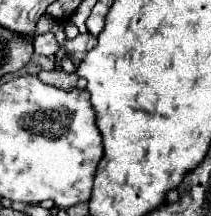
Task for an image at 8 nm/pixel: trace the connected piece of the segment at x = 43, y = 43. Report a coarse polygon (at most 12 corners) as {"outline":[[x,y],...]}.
{"outline":[[53,34],[35,36],[35,54],[55,56],[59,42]]}

